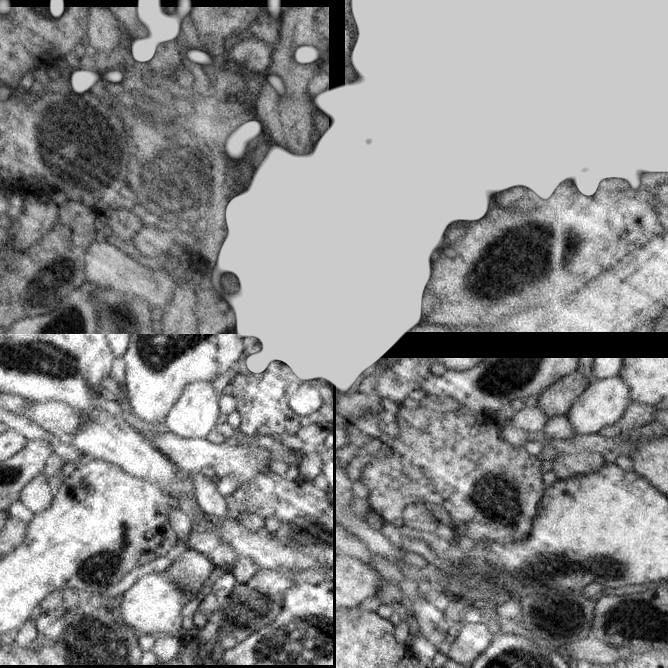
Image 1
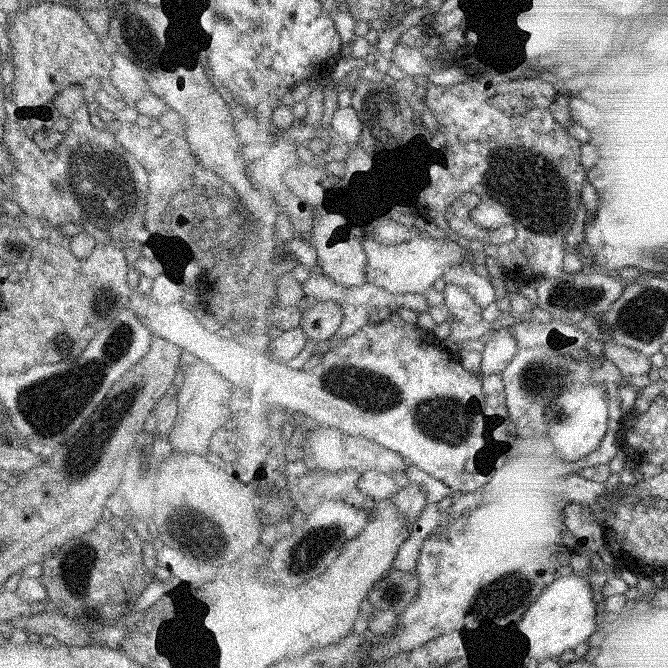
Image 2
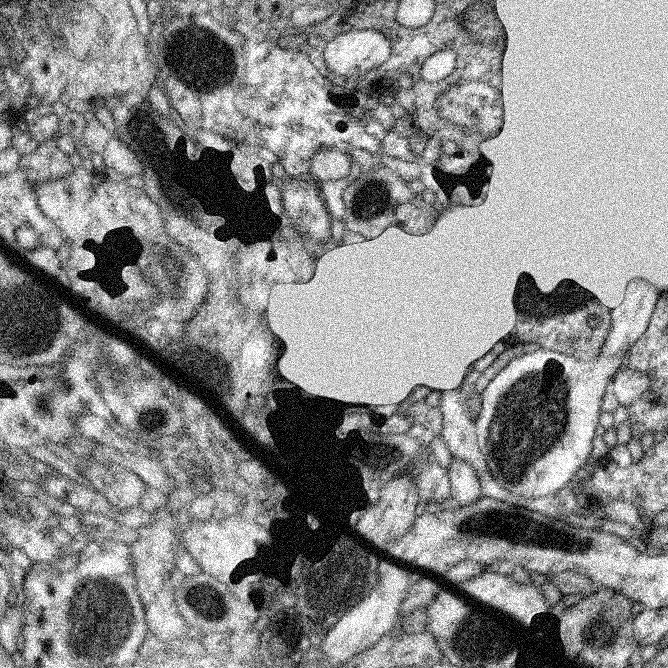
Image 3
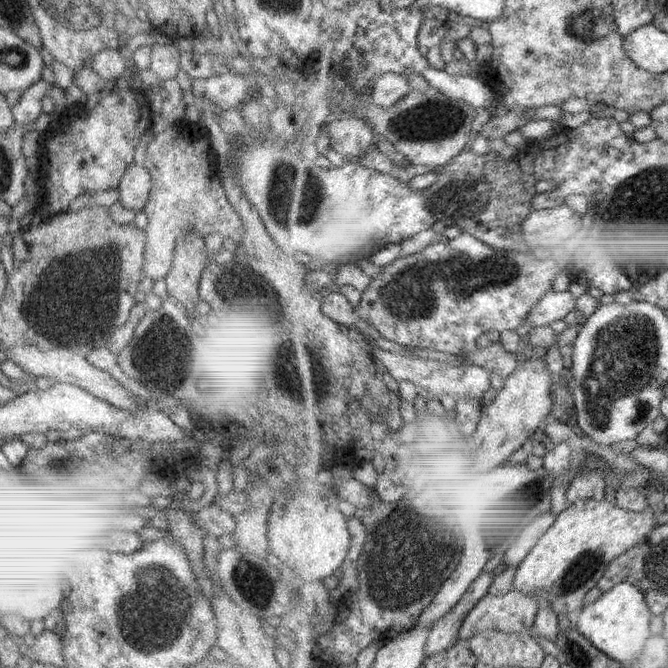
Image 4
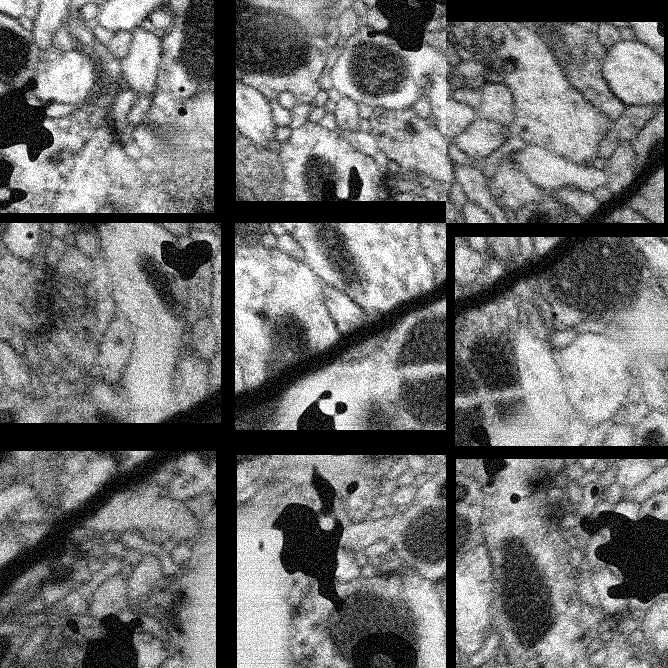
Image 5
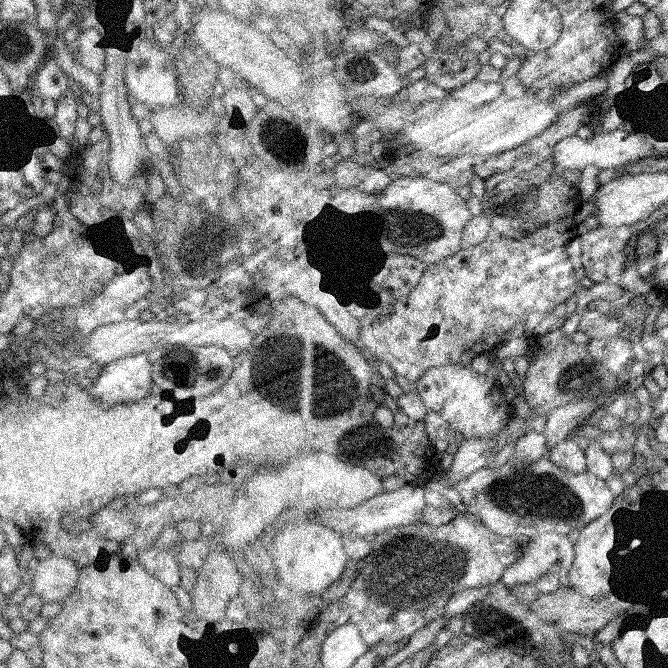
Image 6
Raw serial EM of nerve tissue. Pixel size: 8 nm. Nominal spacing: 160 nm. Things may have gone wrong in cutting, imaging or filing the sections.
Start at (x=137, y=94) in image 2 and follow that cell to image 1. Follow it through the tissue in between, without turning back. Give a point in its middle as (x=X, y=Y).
(x=102, y=31)

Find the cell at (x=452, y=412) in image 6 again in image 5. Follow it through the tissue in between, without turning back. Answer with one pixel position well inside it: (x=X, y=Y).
(x=435, y=238)

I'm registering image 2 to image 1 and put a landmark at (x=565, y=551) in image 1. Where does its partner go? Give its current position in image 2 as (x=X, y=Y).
(x=594, y=238)

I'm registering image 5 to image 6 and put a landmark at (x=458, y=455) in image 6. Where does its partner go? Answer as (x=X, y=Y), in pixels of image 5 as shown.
(x=491, y=253)

